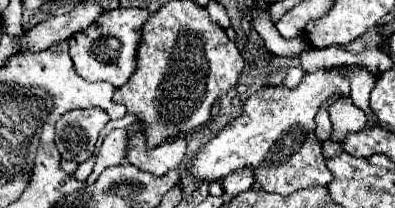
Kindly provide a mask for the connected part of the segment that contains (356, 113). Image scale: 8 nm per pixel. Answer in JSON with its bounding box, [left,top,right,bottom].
[330,97,366,141]

